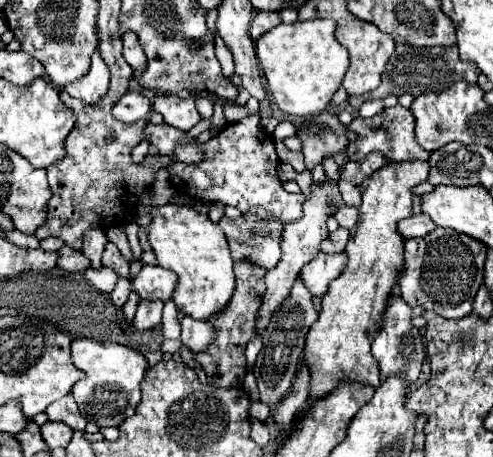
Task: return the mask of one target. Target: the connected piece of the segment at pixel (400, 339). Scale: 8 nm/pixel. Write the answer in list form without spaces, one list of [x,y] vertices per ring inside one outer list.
[[[399,296],[389,298],[383,328],[375,336],[375,342],[373,342],[373,356],[379,362],[381,380],[385,380],[389,376],[397,376],[397,378],[405,378],[409,384],[413,384],[421,374],[421,366],[425,362],[423,332],[411,324],[411,306],[407,306]]]

